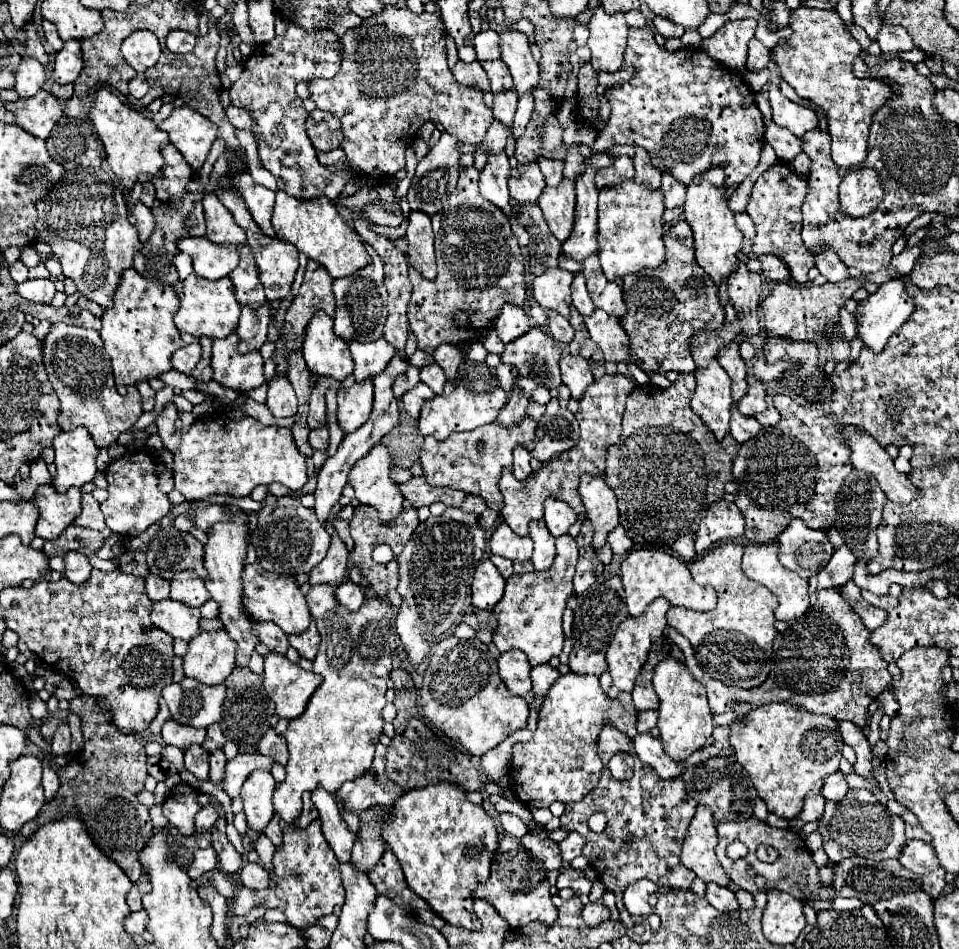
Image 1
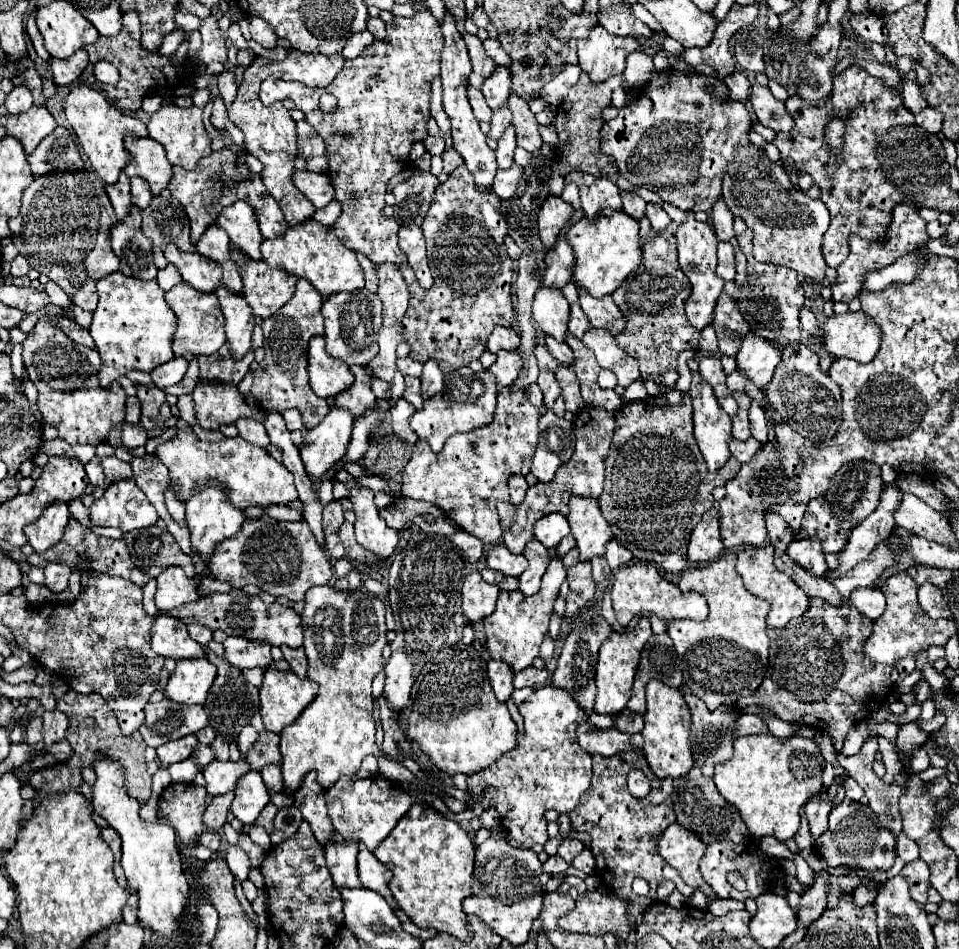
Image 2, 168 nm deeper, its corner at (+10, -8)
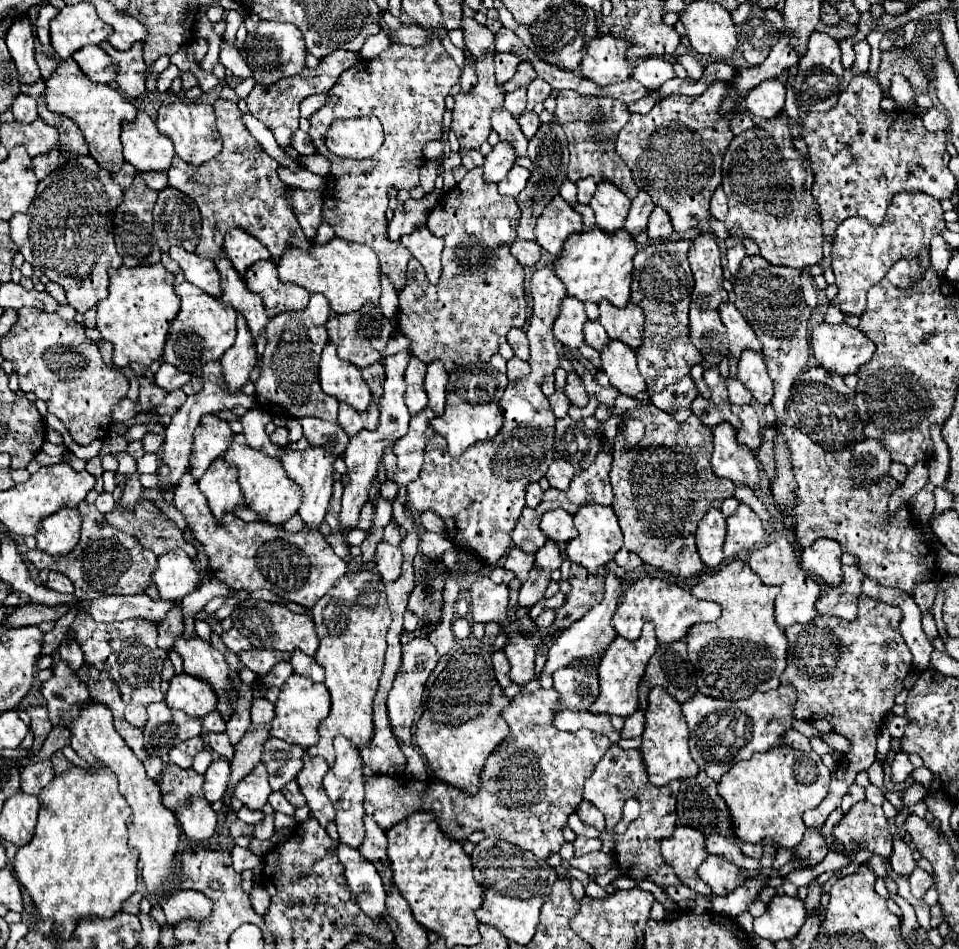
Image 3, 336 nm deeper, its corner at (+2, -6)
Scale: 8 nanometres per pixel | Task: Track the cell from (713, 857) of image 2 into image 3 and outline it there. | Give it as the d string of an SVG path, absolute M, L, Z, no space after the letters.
M708 857L698 867L698 877L706 885L710 885L714 895L722 895L722 897L742 885L742 881L738 879L738 873L740 869L736 865L732 865L726 859L718 859L718 857Z

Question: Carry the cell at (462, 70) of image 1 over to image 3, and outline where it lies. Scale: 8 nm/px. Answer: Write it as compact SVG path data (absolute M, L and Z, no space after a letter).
M504 109L494 111L492 115L492 129L500 135L500 141L510 143L514 147L514 155L516 157L526 157L526 149L528 149L528 139L524 137L524 133L520 131L518 121Z

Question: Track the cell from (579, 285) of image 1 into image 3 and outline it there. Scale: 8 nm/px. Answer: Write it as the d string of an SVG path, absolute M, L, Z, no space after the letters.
M588 321L584 325L584 335L586 335L586 343L590 347L594 347L596 351L602 351L602 347L606 347L606 343L610 343L606 331L600 327L600 323L596 321Z

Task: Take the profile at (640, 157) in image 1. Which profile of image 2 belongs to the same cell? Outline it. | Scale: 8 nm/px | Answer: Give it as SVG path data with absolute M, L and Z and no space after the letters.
M620 191L620 195L622 195L622 209L634 219L642 219L646 201L636 191Z

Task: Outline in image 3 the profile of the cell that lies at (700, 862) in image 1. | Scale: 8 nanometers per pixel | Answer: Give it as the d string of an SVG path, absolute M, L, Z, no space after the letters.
M676 827L672 837L662 841L662 855L684 885L700 895L712 895L710 887L696 873L698 865L708 857L704 851L704 835L698 829Z

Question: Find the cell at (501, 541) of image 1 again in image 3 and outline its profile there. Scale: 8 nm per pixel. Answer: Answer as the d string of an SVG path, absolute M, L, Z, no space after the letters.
M512 547L504 559L504 567L514 571L514 575L524 583L528 579L528 573L534 565L534 555L532 553L526 553L526 551L520 551L518 547Z

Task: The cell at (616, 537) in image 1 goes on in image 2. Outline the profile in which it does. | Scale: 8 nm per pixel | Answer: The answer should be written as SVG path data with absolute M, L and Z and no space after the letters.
M608 541L606 543L606 553L604 553L604 557L606 557L606 561L608 561L608 565L612 567L612 569L618 569L620 565L624 565L624 563L628 563L630 559L632 559L632 553L628 551L628 549L624 549L618 541Z

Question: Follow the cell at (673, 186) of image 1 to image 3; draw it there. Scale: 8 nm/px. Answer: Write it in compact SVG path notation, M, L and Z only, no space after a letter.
M654 207L650 221L648 221L648 237L654 241L654 239L666 239L672 233L674 233L674 229L672 229L672 223L670 223L670 217L666 215L666 211L662 207Z

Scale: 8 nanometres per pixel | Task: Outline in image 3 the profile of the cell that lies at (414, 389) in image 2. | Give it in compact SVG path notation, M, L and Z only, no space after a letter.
M408 385L406 393L404 393L404 403L410 411L410 415L416 415L418 411L422 411L428 405L428 397L422 385Z

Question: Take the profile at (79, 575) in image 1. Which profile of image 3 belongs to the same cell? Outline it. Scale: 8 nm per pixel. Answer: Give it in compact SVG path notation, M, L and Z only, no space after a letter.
M50 571L50 577L44 585L56 593L74 593L74 585L70 583L70 579L58 571Z

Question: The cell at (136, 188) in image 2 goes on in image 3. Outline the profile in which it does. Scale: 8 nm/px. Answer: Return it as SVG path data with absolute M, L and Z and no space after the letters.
M148 171L148 173L142 173L142 179L150 189L156 189L156 191L162 191L168 185L166 171L160 171L160 173L158 171Z

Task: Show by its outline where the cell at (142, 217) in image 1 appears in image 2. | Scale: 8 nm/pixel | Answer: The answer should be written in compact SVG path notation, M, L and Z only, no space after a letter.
M122 173L116 185L106 185L106 193L108 193L110 201L112 201L112 207L116 211L118 221L126 219L126 215L130 213L130 207L132 207L132 199L130 199L130 179L128 179L128 175Z

